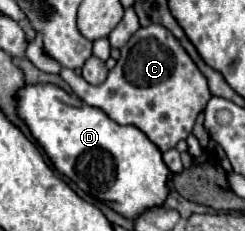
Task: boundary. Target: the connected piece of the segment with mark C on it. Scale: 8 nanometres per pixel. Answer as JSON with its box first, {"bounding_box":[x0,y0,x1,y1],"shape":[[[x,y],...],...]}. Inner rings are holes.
{"bounding_box":[60,24,212,152],"shape":[[[160,24],[140,28],[128,40],[128,44],[120,50],[116,66],[102,84],[92,86],[70,68],[62,68],[60,76],[82,102],[104,110],[118,124],[132,124],[140,128],[162,152],[174,148],[192,132],[196,116],[204,110],[212,96],[206,78],[192,58]]]}

